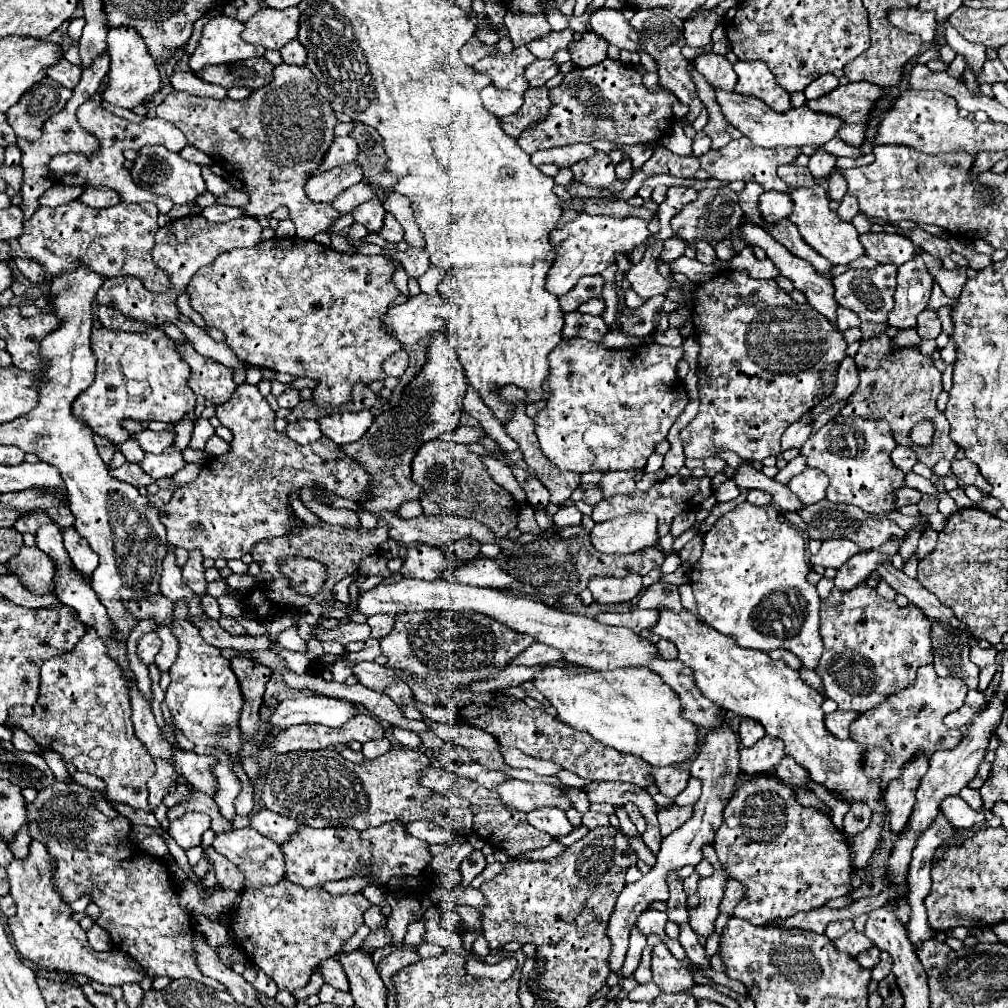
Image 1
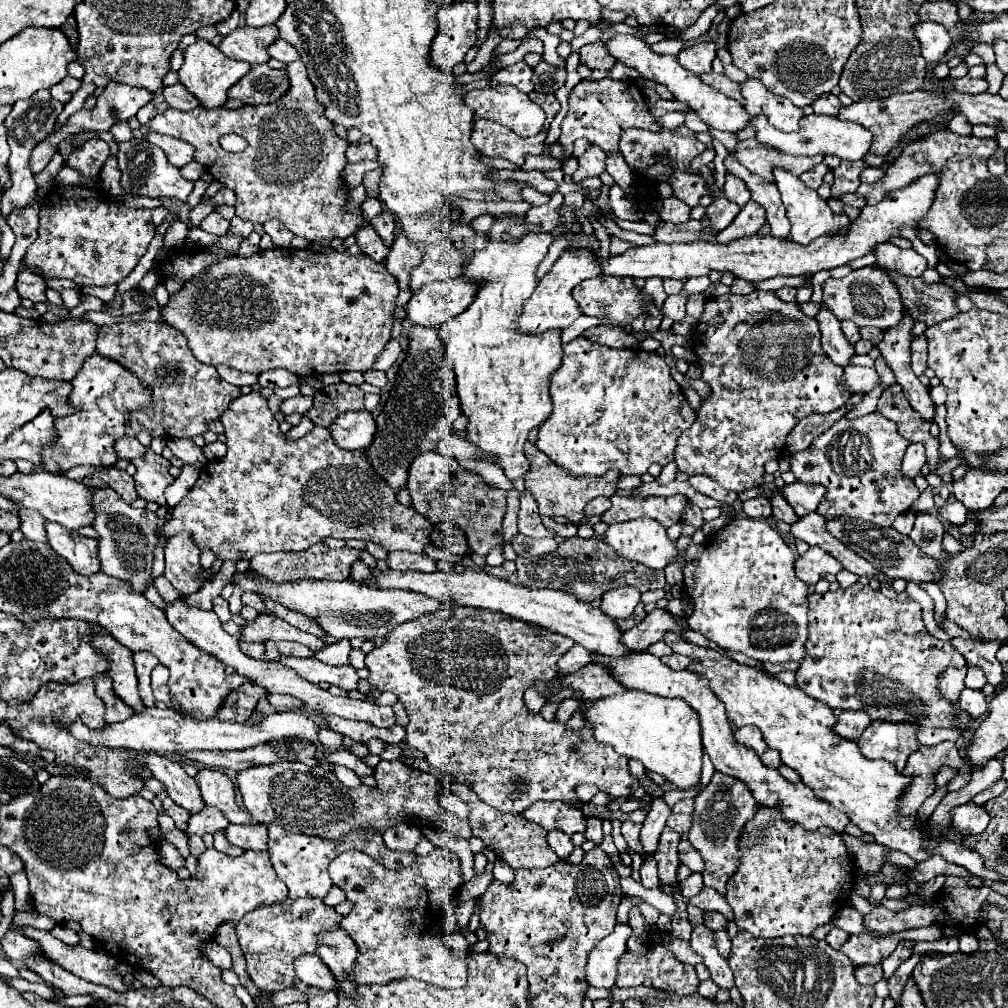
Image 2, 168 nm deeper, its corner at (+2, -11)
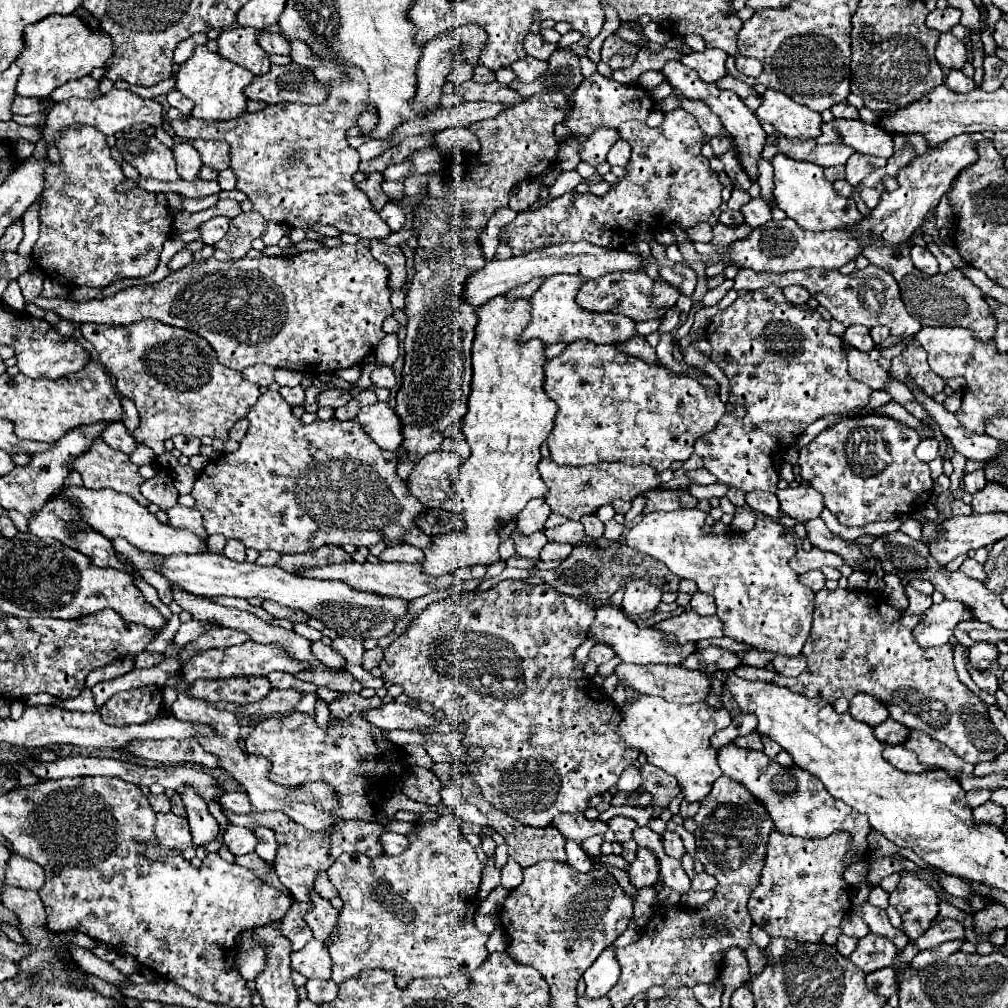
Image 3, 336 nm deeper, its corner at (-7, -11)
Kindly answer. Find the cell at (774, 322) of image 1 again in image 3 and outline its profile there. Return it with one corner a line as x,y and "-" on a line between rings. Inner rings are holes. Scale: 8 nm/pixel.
778,286
760,288
738,296
736,302
718,312
708,328
706,340
712,344
712,362
722,368
722,372
730,380
730,404
742,404
748,414
744,418
736,418
734,414
724,414
720,424
712,432
706,432
696,442
694,452
704,458
704,468
708,468
718,482
740,488
744,492
764,490
776,492
778,474
774,468
774,456
788,448
812,422
824,418
828,414
842,414
852,408
862,408
870,402
872,388
858,382
848,372
846,348
844,340
830,334
828,322
806,304
796,308
788,304
782,290

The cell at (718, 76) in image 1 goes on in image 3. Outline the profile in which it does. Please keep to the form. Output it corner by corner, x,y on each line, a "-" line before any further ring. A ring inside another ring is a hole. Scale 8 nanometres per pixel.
724,76
724,78
720,78
720,80
716,82
716,86
718,86
718,88
724,88
724,90
736,92
736,94
740,96
740,100
742,100
752,112
760,106
760,94
758,94
752,86
748,86
746,82
742,82
742,80
738,80
738,78

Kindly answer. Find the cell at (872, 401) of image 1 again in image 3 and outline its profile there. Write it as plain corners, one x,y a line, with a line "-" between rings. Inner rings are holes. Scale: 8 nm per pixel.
978,470
978,472
972,472
972,474
966,474
968,478
968,494
976,494
978,490
982,490
986,486
986,478
984,478
984,472

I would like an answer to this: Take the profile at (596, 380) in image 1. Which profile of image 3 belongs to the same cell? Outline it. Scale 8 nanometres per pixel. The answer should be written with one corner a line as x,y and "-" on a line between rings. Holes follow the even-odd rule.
578,340
576,344
570,344
560,356
544,362
544,392
558,406
558,412
554,416
554,428
552,428
546,442
550,446
552,460
556,464
564,464
564,466
586,466
586,464
598,464
598,462
622,462
622,464
652,464
654,468
658,468
662,472
662,470
670,468
670,464
676,462
676,460
686,462
694,454
694,442
702,434
710,432
720,422
720,416
724,416
724,412
726,412
726,406
720,402
718,392
714,388
702,386
698,380
694,380
690,376
674,376
664,366
646,364
638,358
632,358
632,356
626,356
626,354
618,352
618,348
608,348
606,344
588,344
588,340

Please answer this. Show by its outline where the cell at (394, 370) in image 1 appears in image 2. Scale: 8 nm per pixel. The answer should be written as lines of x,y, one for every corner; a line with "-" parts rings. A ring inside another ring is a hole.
371,370
371,372
365,372
363,378
365,378
367,384
373,384
373,386
377,386
377,388
383,388
383,386
387,384
387,372

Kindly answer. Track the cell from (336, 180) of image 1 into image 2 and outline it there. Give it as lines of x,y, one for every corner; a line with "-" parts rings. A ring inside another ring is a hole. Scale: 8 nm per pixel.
357,162
357,164
347,164
343,170
343,186
347,190
353,190
355,186
361,184
361,176
373,168
379,168
379,162

